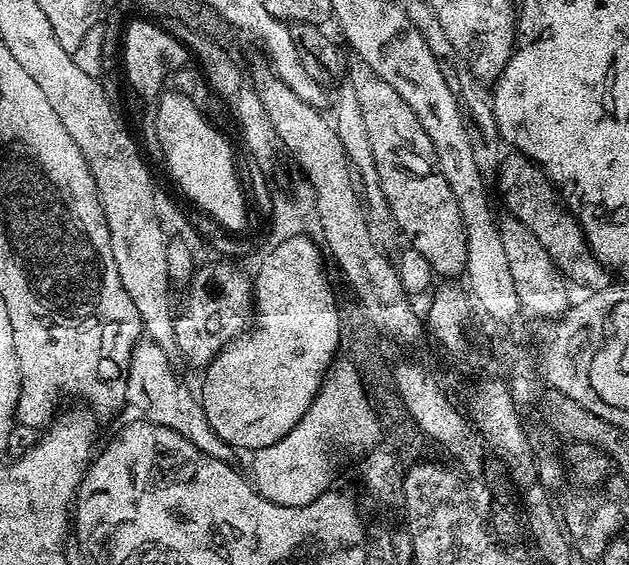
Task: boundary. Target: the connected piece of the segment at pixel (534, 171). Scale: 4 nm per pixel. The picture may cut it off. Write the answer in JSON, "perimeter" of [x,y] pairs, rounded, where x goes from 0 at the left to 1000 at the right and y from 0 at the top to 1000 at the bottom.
{"perimeter":[[[808,269],[795,287],[795,308],[787,335],[795,335],[795,350],[809,381],[822,386],[855,421],[862,437],[873,448],[890,483],[905,501],[927,508],[962,508],[970,499],[970,481],[948,457],[935,430],[935,418],[924,404],[917,381],[897,381],[886,365],[878,340],[882,335],[873,320],[863,294],[852,292],[844,278],[825,269]]]}

